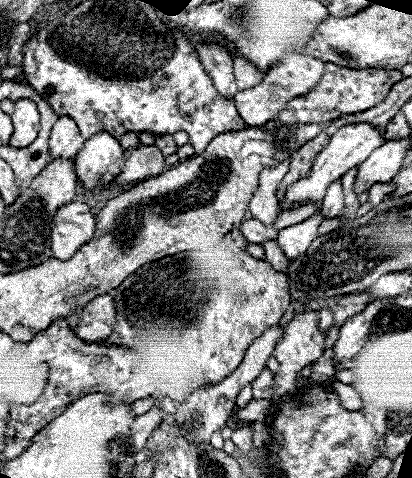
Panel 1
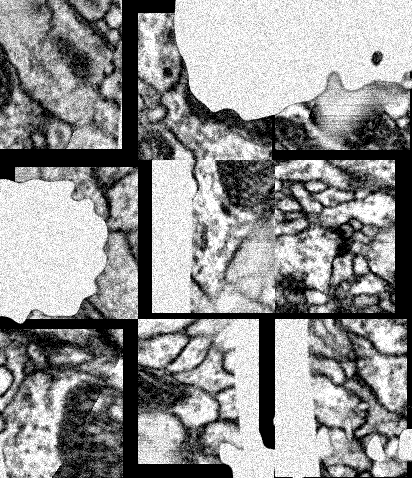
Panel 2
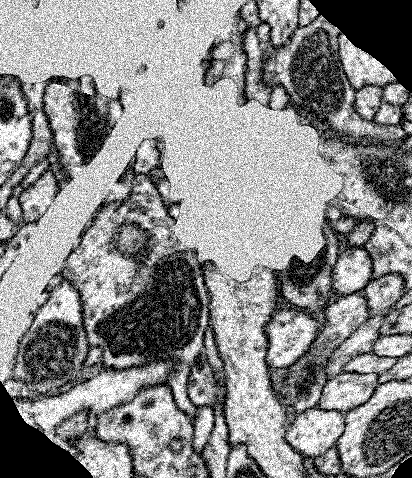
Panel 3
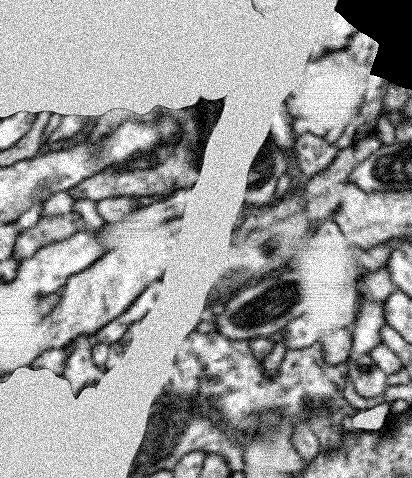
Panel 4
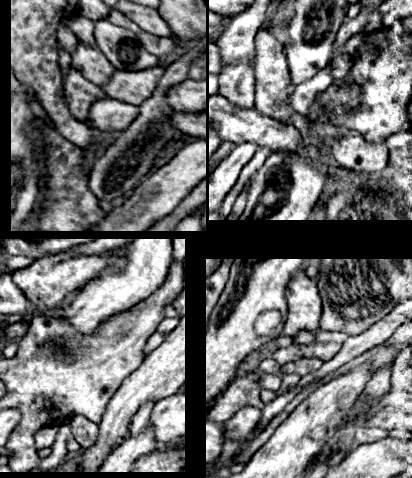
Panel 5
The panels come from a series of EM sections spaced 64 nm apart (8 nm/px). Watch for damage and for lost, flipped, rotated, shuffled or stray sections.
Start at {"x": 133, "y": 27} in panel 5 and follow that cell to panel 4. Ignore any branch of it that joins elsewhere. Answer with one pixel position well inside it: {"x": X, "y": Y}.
{"x": 401, "y": 378}

